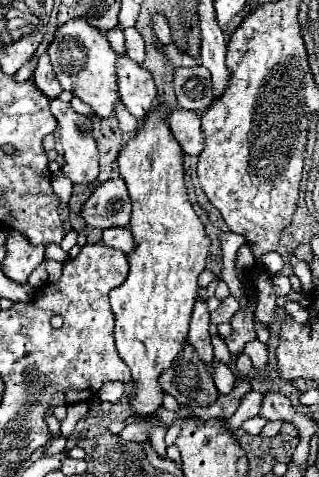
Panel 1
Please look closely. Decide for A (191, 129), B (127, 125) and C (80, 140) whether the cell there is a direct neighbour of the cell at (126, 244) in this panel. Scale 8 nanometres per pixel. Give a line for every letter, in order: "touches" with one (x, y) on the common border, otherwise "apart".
A: apart
B: apart
C: apart

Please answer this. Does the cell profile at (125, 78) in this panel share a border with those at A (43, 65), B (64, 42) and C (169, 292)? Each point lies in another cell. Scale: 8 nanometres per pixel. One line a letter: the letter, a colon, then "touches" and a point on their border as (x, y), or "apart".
A: apart
B: touches (117, 79)
C: touches (148, 112)

